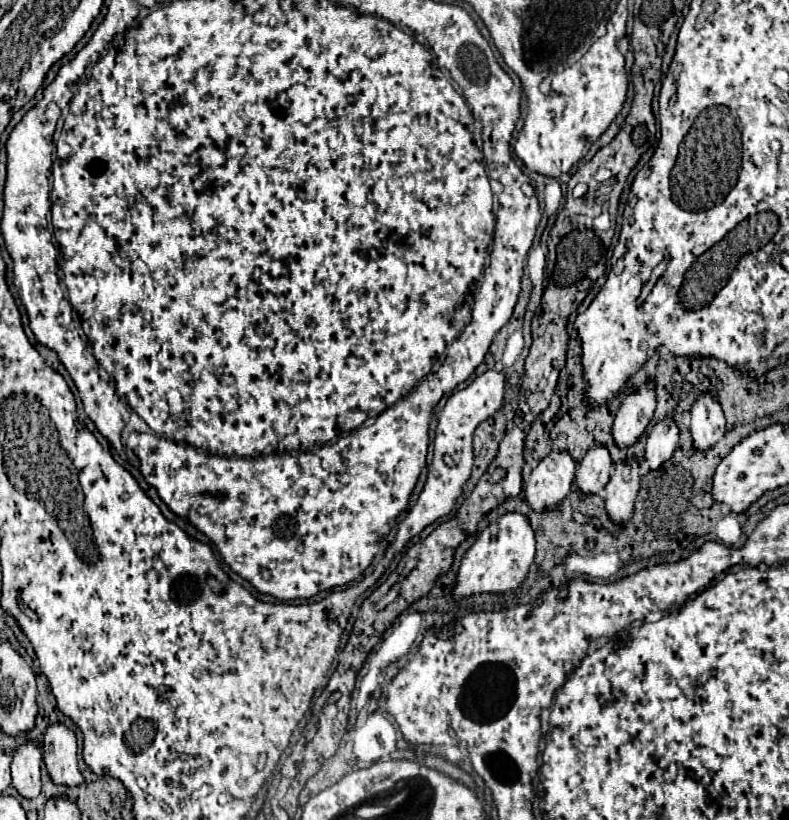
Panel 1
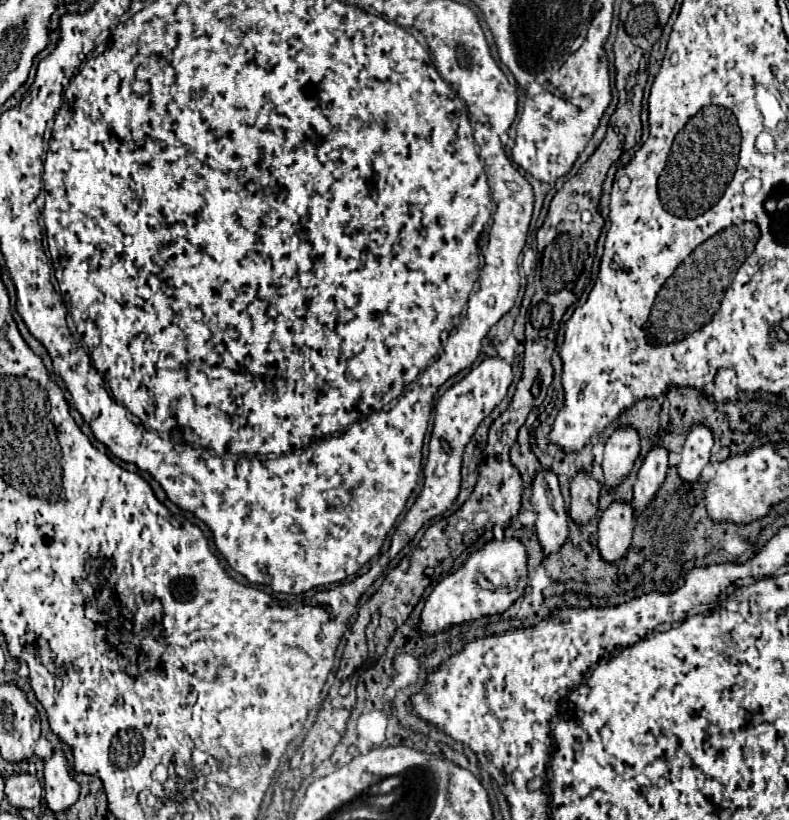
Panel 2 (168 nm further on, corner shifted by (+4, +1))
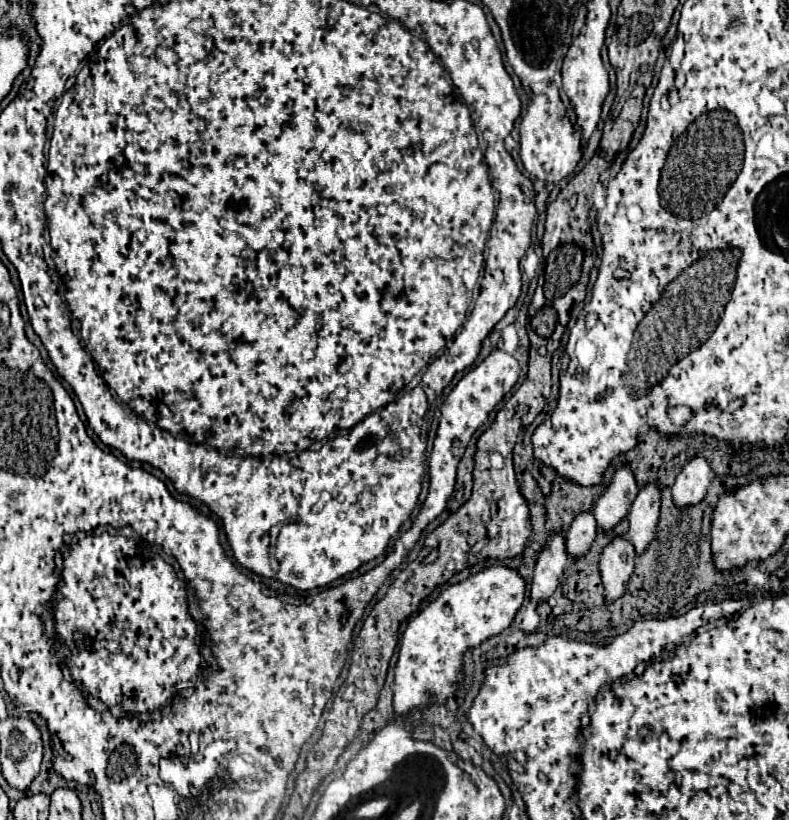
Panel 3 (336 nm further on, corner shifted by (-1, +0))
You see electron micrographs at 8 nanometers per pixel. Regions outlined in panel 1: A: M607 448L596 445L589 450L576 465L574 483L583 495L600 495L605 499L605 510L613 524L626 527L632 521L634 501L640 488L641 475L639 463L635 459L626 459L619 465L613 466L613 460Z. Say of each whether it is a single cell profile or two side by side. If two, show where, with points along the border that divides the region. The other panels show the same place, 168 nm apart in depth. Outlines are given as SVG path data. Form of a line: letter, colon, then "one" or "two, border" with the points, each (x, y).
A: two, border (614, 466), (609, 480), (601, 494)

